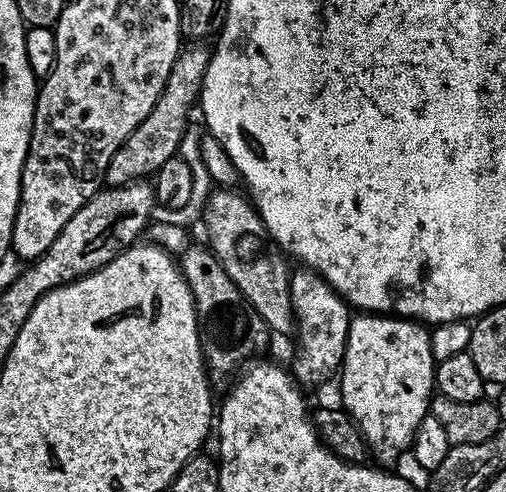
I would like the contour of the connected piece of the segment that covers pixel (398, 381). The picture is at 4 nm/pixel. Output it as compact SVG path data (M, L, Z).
M358 314L350 321L350 329L348 330L348 338L346 339L346 349L344 350L344 358L342 359L342 367L340 369L340 380L342 376L342 400L341 407L354 419L358 429L362 431L362 436L370 445L370 451L375 457L379 456L382 460L394 460L402 451L409 449L414 442L414 435L420 426L420 422L429 413L430 401L435 395L434 387L434 370L436 361L432 350L430 349L430 328L425 323L409 318L403 318L393 314Z

